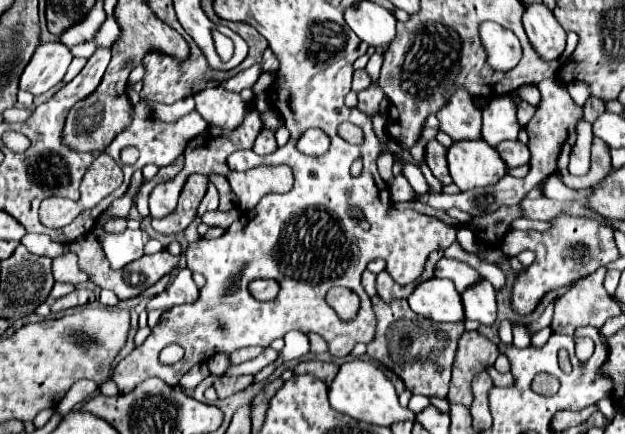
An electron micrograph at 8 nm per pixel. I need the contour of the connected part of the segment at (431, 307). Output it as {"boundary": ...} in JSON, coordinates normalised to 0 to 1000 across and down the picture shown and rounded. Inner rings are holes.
{"boundary":[[[694,638],[672,652],[653,684],[653,698],[662,721],[701,744],[742,740],[739,684],[726,666],[726,652],[714,643]]]}

